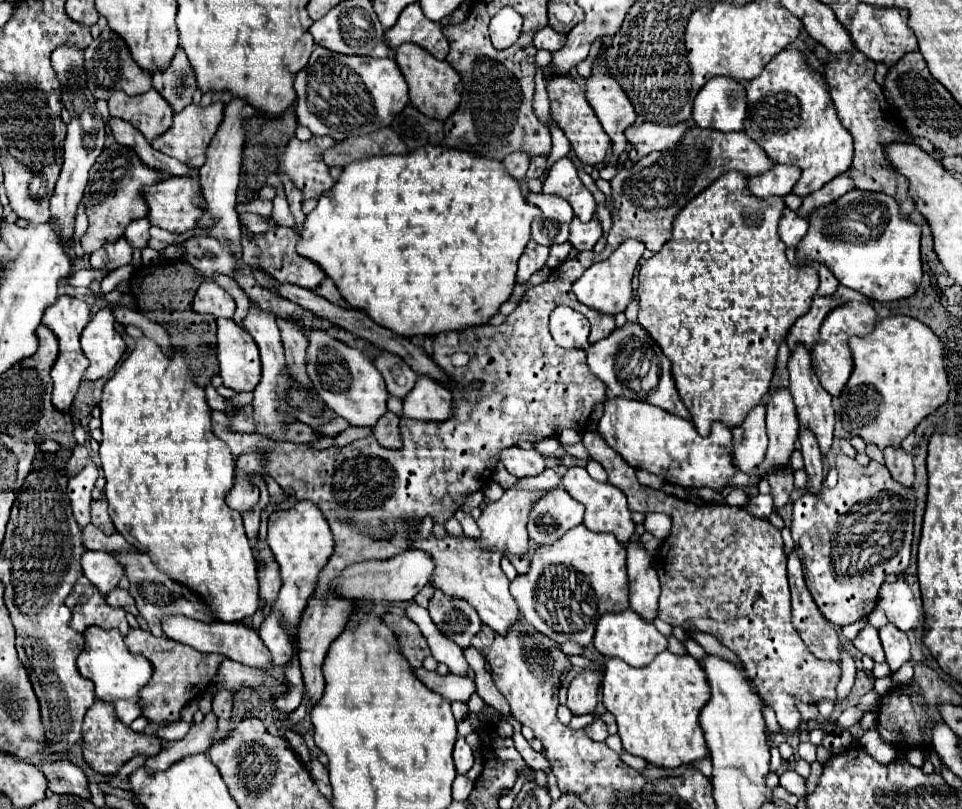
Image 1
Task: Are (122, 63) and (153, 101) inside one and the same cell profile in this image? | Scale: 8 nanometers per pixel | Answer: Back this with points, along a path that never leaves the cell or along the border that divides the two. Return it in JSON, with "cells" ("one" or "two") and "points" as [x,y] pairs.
{"cells":"two","points":[[108,101],[109,96],[114,90],[122,90],[129,96],[138,96],[148,92],[152,87]]}

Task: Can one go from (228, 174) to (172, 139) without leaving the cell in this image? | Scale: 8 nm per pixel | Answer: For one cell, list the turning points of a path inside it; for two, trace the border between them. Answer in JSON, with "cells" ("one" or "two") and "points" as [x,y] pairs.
{"cells":"two","points":[[197,170],[205,163],[207,148],[223,121],[226,106]]}

